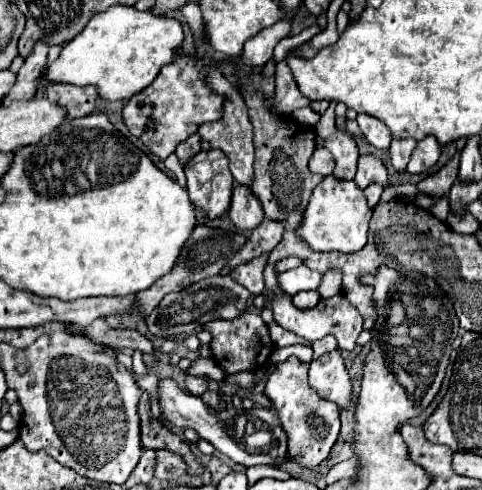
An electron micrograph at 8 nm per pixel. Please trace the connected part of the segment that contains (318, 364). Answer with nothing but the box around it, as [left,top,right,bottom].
[308,349,352,409]

